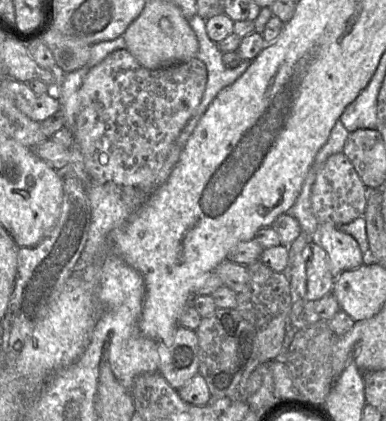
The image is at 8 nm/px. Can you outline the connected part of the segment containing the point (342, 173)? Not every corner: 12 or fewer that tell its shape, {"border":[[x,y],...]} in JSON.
{"border":[[331,155],[311,191],[319,224],[363,216],[367,188],[351,161]]}

